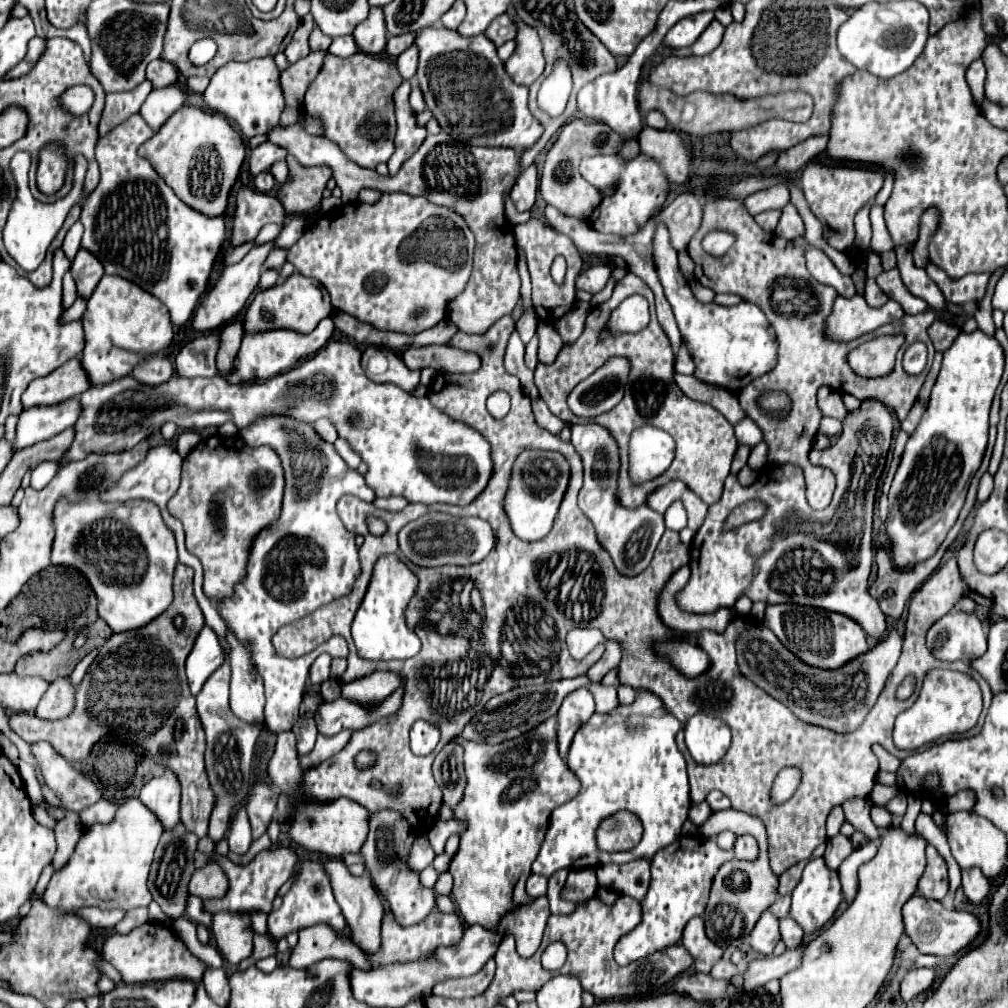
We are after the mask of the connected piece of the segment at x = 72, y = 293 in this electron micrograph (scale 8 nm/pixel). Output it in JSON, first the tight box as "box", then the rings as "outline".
{"box":[64,271,78,307],"outline":[[[68,271],[68,273],[64,275],[64,307],[70,307],[76,297],[78,297],[78,293],[76,293],[74,277],[70,277],[70,271]]]}

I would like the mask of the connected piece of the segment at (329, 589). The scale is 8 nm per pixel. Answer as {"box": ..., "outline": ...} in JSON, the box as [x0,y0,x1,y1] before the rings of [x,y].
{"box":[218,415,376,733],"outline":[[[270,415],[258,417],[254,425],[240,429],[238,435],[246,445],[268,445],[278,453],[284,467],[286,487],[280,519],[256,535],[250,551],[248,575],[236,587],[232,599],[218,603],[218,613],[240,641],[250,641],[252,663],[262,675],[266,689],[264,721],[272,733],[280,733],[292,729],[300,717],[298,707],[302,703],[302,691],[308,683],[312,661],[322,653],[346,659],[348,645],[344,637],[334,635],[308,655],[284,659],[276,655],[272,637],[280,627],[300,621],[318,607],[352,591],[354,581],[360,577],[358,547],[354,543],[354,533],[344,529],[336,513],[336,501],[350,493],[366,503],[374,503],[376,495],[364,483],[364,477],[346,465],[334,445],[326,443],[316,433],[314,425],[304,425],[286,415]]]}

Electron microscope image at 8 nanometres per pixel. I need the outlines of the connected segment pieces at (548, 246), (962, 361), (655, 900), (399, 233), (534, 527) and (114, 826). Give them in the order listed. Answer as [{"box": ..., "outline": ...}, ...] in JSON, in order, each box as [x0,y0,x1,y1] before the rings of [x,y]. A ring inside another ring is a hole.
[{"box":[514,217,583,323],"outline":[[[534,217],[530,221],[526,221],[524,225],[516,225],[514,227],[514,237],[516,237],[518,249],[524,251],[526,253],[526,259],[528,259],[528,269],[530,269],[532,285],[532,303],[534,309],[536,309],[536,315],[538,315],[540,321],[556,323],[576,303],[575,280],[583,269],[582,257],[580,257],[580,253],[578,253],[578,249],[572,243],[570,237],[566,237],[564,233],[554,231],[544,221],[534,219]],[[558,255],[562,255],[567,263],[567,273],[562,287],[557,285],[550,275],[552,261]]]},{"box":[886,329,1004,567],"outline":[[[980,329],[974,333],[960,333],[958,339],[954,339],[954,345],[944,351],[944,361],[940,375],[932,387],[928,409],[918,425],[918,429],[910,435],[902,463],[896,471],[896,477],[892,481],[890,489],[890,515],[886,519],[886,531],[892,539],[892,551],[894,551],[894,563],[898,567],[914,565],[918,561],[924,561],[932,557],[938,549],[938,545],[944,541],[948,529],[958,519],[958,513],[964,505],[966,489],[970,485],[972,475],[980,467],[980,461],[986,451],[988,443],[988,411],[992,405],[994,391],[1000,383],[1004,371],[1004,353],[1000,343],[994,335],[986,335]]]},{"box":[614,835,734,965],"outline":[[[680,835],[672,845],[658,851],[658,855],[652,859],[650,889],[642,903],[642,923],[618,941],[614,949],[616,963],[628,965],[640,957],[648,957],[668,945],[678,943],[686,923],[696,915],[704,915],[714,875],[730,859],[734,859],[734,851],[720,849],[714,837],[704,835]]]},{"box":[288,193,474,333],"outline":[[[384,193],[378,203],[340,205],[316,219],[288,249],[288,261],[298,273],[318,279],[330,293],[332,307],[384,331],[418,333],[446,319],[446,305],[460,293],[472,271],[474,233],[462,215],[406,193]]]},{"box":[504,451,570,541],"outline":[[[524,451],[518,455],[514,469],[510,491],[506,495],[504,509],[512,523],[512,531],[522,541],[538,541],[546,537],[558,515],[558,505],[566,493],[566,485],[570,483],[570,463],[562,453],[554,451]]]},{"box":[44,797,162,913],"outline":[[[130,797],[110,825],[88,827],[72,853],[68,865],[56,871],[44,891],[44,903],[52,909],[60,907],[66,913],[74,913],[78,907],[100,909],[136,909],[148,905],[148,869],[154,857],[154,849],[162,835],[162,823],[138,797]]]}]

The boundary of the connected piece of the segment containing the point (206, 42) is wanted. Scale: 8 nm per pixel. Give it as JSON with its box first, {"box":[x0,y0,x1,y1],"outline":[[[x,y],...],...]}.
{"box":[188,37,217,65],"outline":[[[204,37],[192,45],[188,57],[194,65],[203,65],[215,56],[217,49],[217,44],[212,38]]]}

